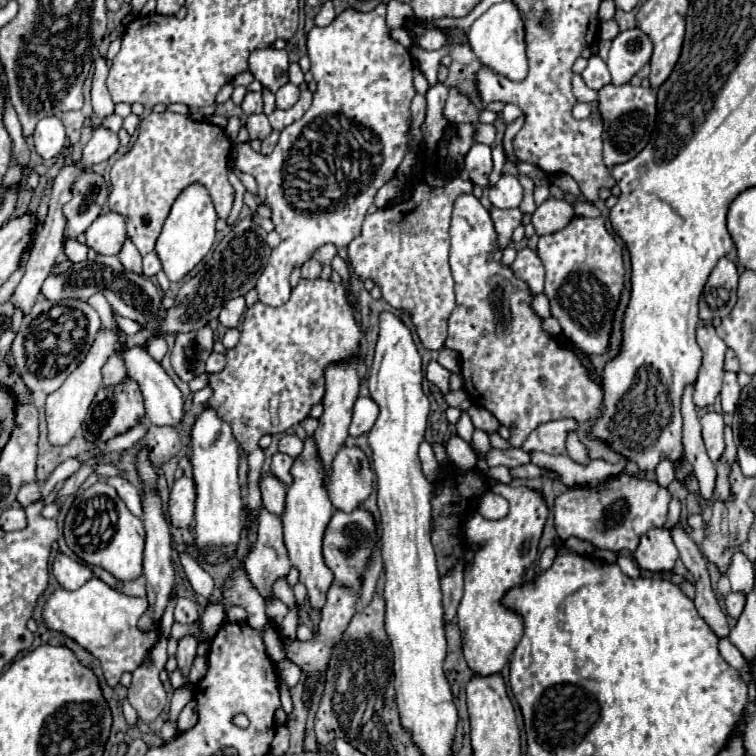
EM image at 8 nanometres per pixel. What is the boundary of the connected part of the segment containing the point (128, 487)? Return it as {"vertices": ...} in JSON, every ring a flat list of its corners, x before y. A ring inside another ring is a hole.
{"vertices":[[116,475,116,477,108,477,106,483,112,485,112,487,118,491,118,495,120,495,122,501,126,503,126,507,128,507,136,517,142,517,142,505,140,505,138,489,136,489,128,479,124,479,122,475]]}

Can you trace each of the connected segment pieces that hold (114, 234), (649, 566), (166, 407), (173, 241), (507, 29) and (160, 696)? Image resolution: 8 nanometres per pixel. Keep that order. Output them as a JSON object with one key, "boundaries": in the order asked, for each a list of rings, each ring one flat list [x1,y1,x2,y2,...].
{"boundaries":[[[120,213,100,215,86,229,86,245,102,255,118,255,126,241,126,219]],[[650,529,640,537,640,545,634,551,634,559,640,569,646,571,670,571,678,559,678,549,672,543,668,529]],[[124,335,122,339,118,341,118,347,114,349,116,355,120,355,124,359,124,365,126,365,126,371,128,371,128,377,134,379,142,393,144,393,144,401,146,401,146,417,152,425,178,425,182,421,182,393,180,389,174,385,174,381,168,377,168,373,162,369,160,363,156,363,144,347,140,345,134,345,134,347,124,347]],[[194,181,190,183,174,201,170,215,162,227,162,233,156,241,156,253,162,261,162,267,168,275,170,281,180,281,186,273,190,273,202,259,204,255,212,249,214,239,216,239,216,209,210,199,208,189]],[[504,1,492,5,482,17,478,17,472,27,468,29,468,45,478,55,478,59,492,71,512,79,522,81,528,73,526,61,526,31,520,9,514,1]],[[162,637,150,655,150,661,140,665,132,673,132,685,128,689,128,701,130,705,138,711,138,717,144,721,154,721,156,715,164,707,164,687,158,679,158,673,164,669,168,661,166,653,166,643,168,639]]]}

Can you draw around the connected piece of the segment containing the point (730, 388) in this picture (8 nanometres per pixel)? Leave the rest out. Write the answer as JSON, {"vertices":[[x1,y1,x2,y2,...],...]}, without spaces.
{"vertices":[[724,373,724,387,720,397,722,397,724,413,734,413,738,397,740,397,740,385,736,381,736,373]]}

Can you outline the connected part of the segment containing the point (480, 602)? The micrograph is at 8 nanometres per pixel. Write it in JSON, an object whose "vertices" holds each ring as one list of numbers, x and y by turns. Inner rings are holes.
{"vertices":[[496,483,490,489,508,499,510,513,498,521,488,521,480,513,474,513,468,519,468,525,464,525,464,537,468,537,470,545,478,543,480,551,474,553,474,559,464,569,464,597,456,615,456,623,462,631,464,659,474,675,482,677,500,673,522,637,520,615,508,611,500,599,510,587,522,583,524,571,534,563,538,541,548,517,546,503,536,491,504,483]]}

